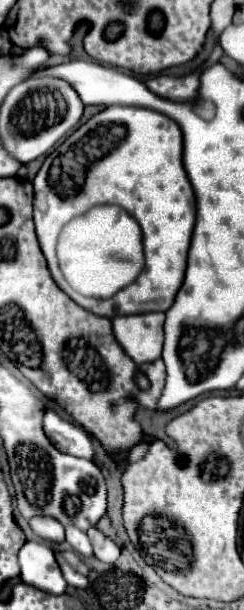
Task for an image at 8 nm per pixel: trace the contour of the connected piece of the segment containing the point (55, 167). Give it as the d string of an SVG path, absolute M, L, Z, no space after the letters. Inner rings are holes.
M108 106L104 112L92 116L86 124L82 124L80 130L68 136L58 148L66 152L58 158L48 156L36 178L32 180L36 236L48 260L52 278L76 304L98 316L112 318L124 314L166 312L174 304L174 298L184 282L186 254L196 220L196 198L182 164L180 126L172 118L156 110L138 106ZM98 204L122 206L140 224L146 258L146 266L140 276L132 284L116 292L116 296L106 300L94 300L74 292L64 280L56 258L58 234L64 224L76 216L82 216L84 212L88 212L88 208L94 208Z

